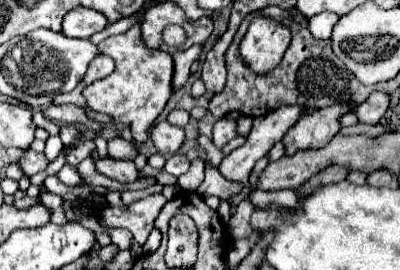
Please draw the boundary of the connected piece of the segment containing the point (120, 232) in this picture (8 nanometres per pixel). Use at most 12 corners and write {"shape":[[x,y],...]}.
{"shape":[[101,225],[112,243],[130,250],[133,236],[124,228]]}

